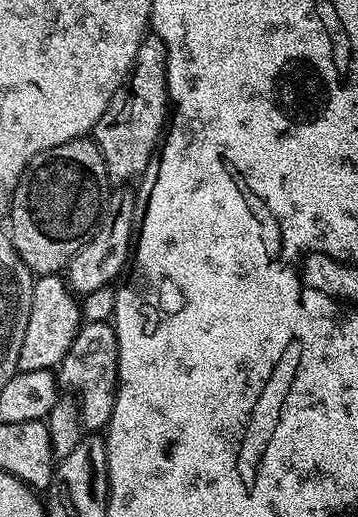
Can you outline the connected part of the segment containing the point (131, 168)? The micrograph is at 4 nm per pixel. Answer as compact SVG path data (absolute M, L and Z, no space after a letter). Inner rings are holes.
M154 35L144 37L130 65L131 74L126 74L123 86L115 92L109 107L105 107L105 115L97 119L93 130L93 140L105 159L107 179L111 183L131 181L146 171L169 117L167 48L163 40Z

